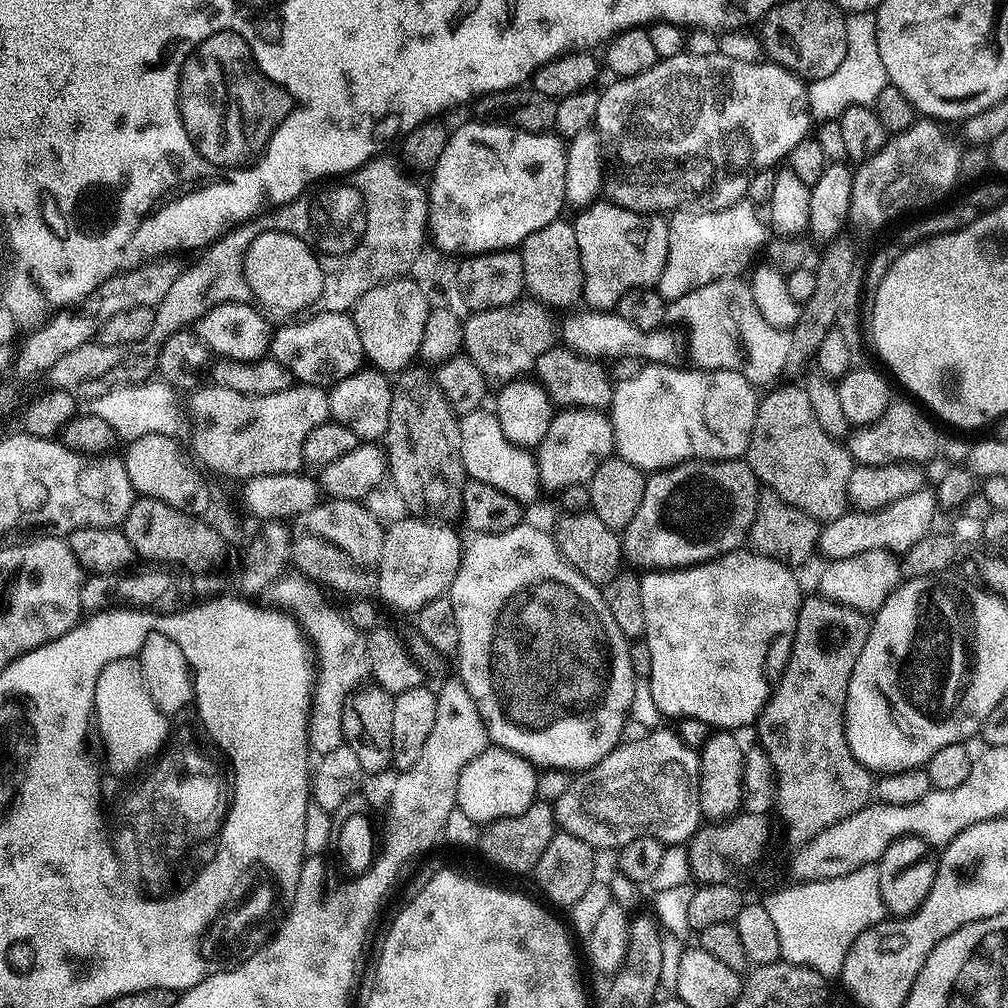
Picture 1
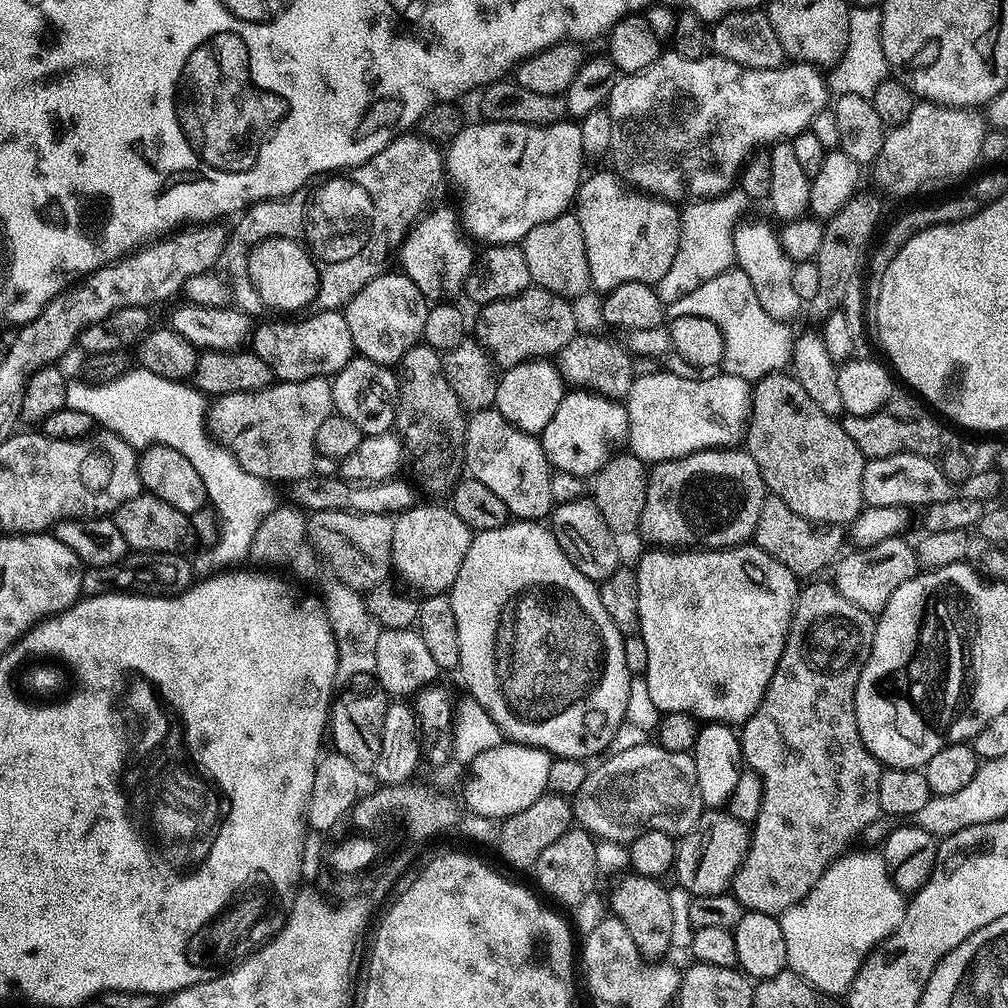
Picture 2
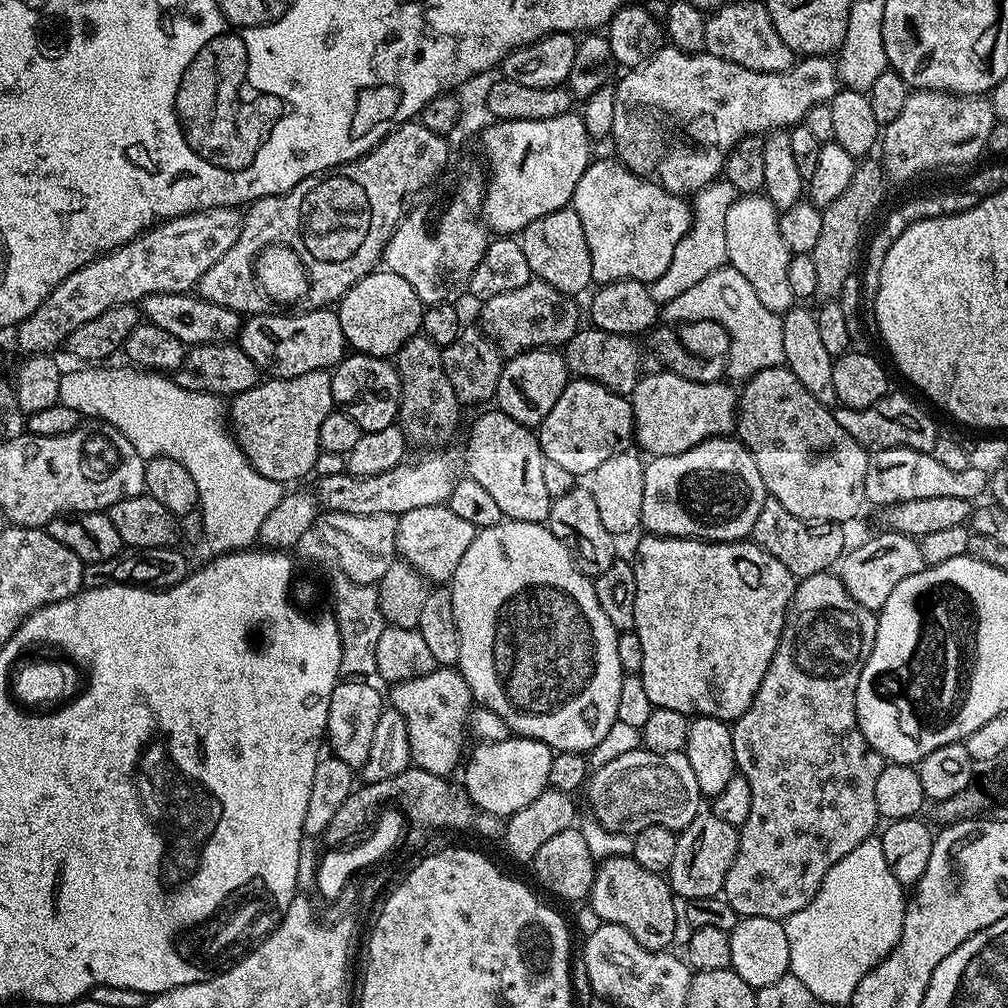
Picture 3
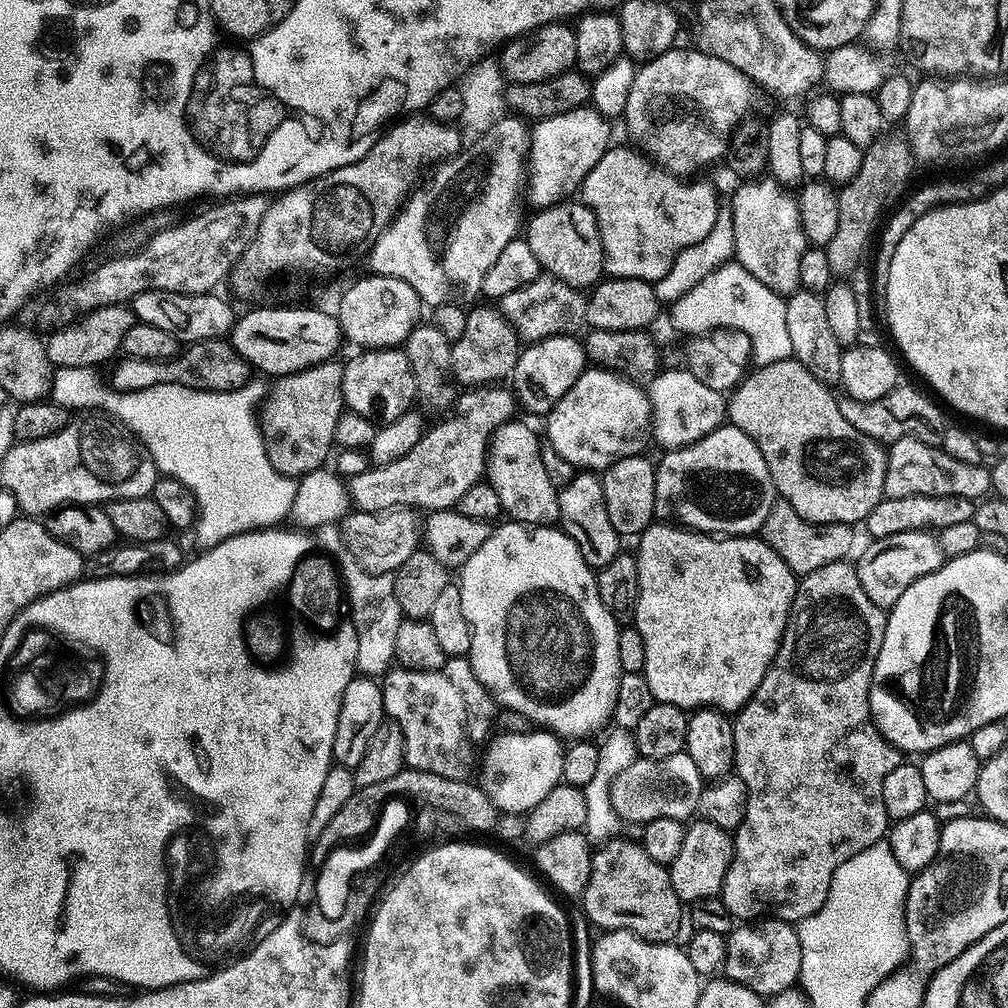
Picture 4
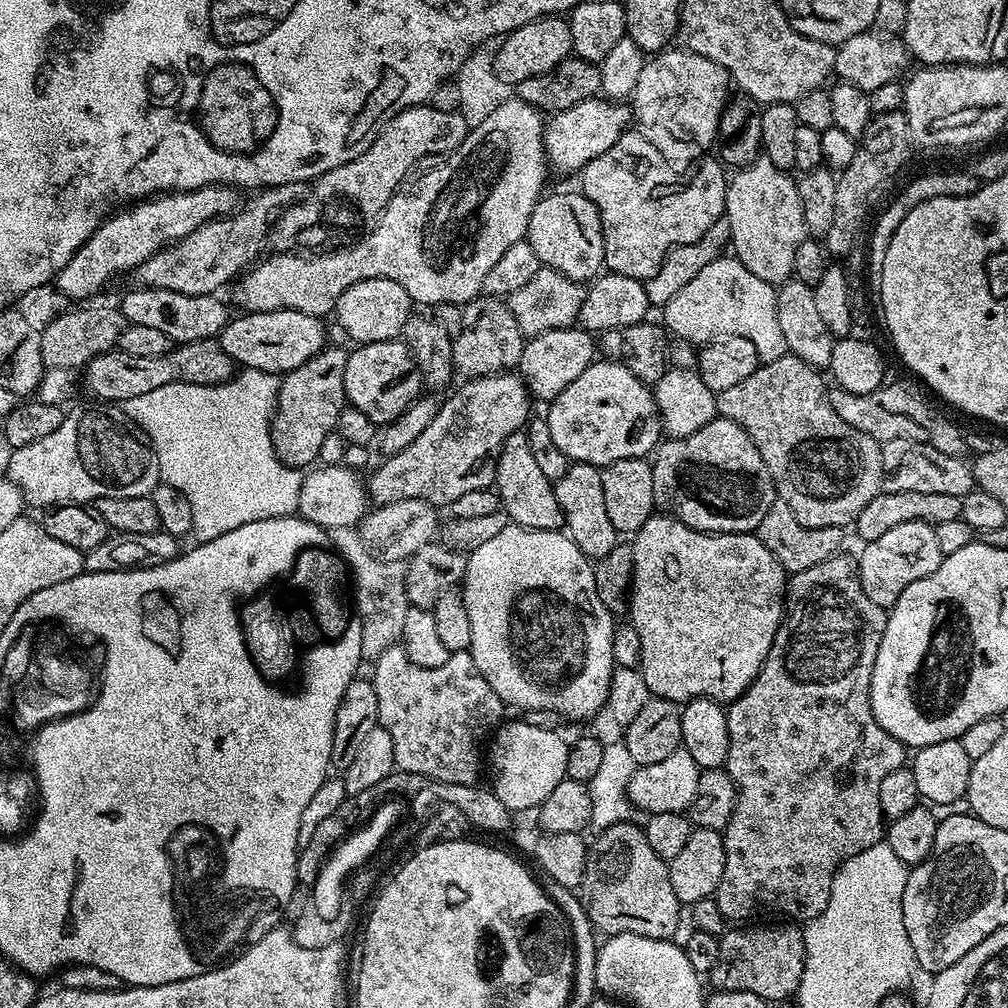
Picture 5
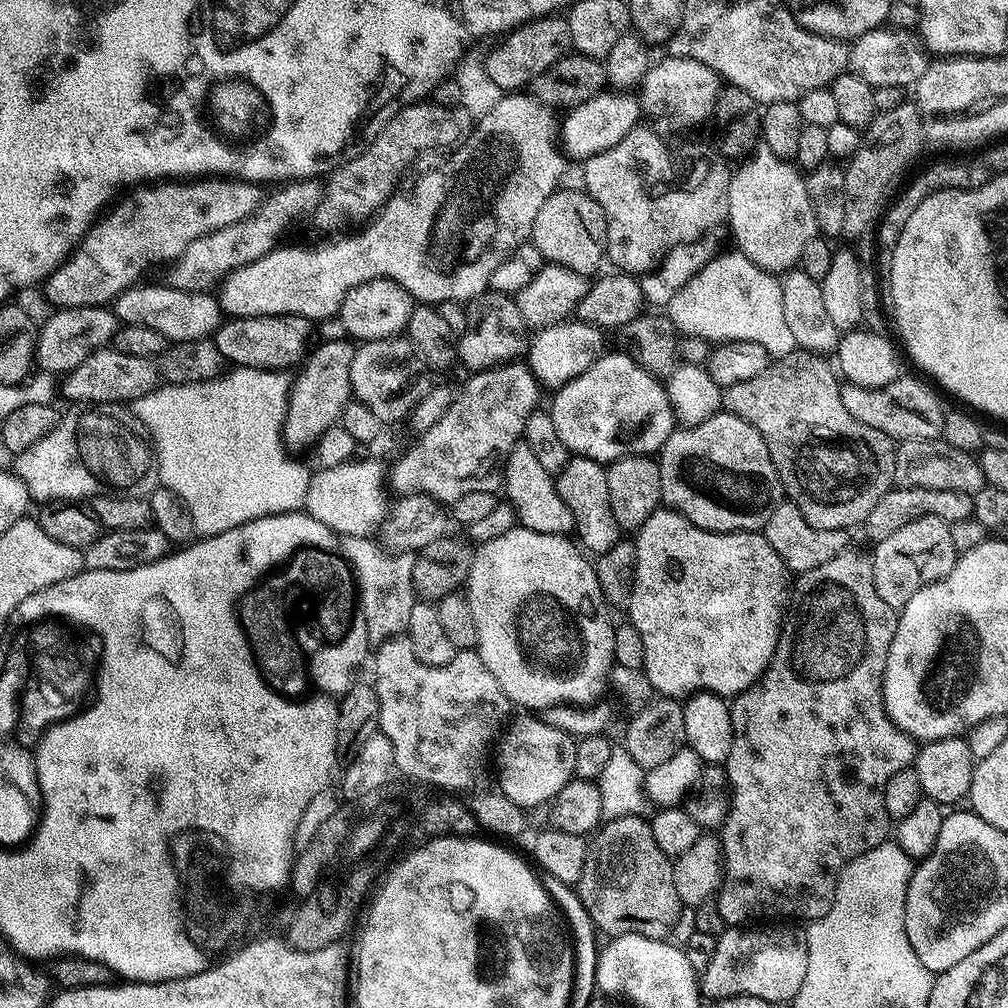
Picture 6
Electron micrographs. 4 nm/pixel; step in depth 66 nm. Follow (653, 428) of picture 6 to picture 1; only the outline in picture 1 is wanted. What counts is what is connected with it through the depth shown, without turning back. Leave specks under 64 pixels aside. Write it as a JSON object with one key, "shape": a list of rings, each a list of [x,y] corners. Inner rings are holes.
{"shape":[[[566,408],[557,411],[550,422],[550,430],[546,430],[546,438],[542,438],[534,452],[541,485],[545,489],[559,490],[575,484],[587,484],[594,470],[598,470],[602,461],[609,459],[613,452],[612,422],[603,411],[595,408]]]}

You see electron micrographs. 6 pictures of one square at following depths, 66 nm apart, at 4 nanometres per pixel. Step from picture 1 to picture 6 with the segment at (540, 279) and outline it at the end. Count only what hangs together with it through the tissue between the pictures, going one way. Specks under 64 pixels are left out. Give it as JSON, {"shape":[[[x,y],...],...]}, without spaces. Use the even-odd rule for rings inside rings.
{"shape":[[[561,187],[550,194],[546,202],[542,202],[542,210],[538,210],[538,218],[534,218],[530,242],[538,246],[545,262],[566,266],[566,270],[574,270],[574,274],[592,278],[601,271],[600,263],[603,265],[606,260],[606,214],[592,196],[579,187],[576,188]]]}

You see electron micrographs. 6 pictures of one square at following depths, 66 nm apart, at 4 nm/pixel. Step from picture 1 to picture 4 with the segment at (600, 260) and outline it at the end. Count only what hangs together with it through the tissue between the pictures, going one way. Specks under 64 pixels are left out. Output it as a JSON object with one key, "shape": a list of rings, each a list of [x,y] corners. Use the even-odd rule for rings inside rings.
{"shape":[[[632,146],[627,147],[609,147],[608,151],[602,154],[602,158],[598,158],[598,162],[592,167],[590,174],[586,174],[584,183],[580,185],[578,192],[582,197],[582,203],[592,211],[596,219],[596,226],[600,231],[600,242],[604,247],[605,273],[612,278],[634,278],[635,280],[655,282],[664,277],[666,270],[670,270],[670,266],[674,266],[674,258],[678,258],[678,254],[682,250],[686,250],[686,246],[694,246],[694,242],[700,242],[710,232],[713,225],[718,222],[718,216],[716,216],[716,192],[708,184],[688,184],[692,182],[685,182],[683,179],[673,176],[671,172],[665,172],[659,164],[649,160],[643,152]]]}

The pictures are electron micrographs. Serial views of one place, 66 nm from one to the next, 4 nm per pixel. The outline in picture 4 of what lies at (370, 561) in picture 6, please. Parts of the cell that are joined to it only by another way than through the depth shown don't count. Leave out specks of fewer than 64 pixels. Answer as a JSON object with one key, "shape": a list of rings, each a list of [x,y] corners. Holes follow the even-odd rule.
{"shape":[[[335,523],[322,525],[315,529],[314,540],[338,565],[343,591],[346,593],[346,608],[352,611],[350,623],[356,633],[357,654],[354,665],[357,673],[380,678],[393,667],[394,637],[402,619],[398,600],[395,597],[395,582],[391,575],[367,572],[350,554],[350,550],[340,537]]]}

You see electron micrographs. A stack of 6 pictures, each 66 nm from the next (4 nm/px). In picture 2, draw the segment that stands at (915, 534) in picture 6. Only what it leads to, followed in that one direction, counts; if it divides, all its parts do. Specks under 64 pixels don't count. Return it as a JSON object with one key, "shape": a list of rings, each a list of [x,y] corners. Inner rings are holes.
{"shape":[[[903,535],[886,538],[886,542],[878,542],[869,548],[856,548],[849,556],[841,555],[834,564],[834,569],[836,568],[834,583],[838,594],[854,602],[858,610],[880,613],[886,602],[890,602],[890,594],[894,594],[894,590],[898,590],[902,582],[918,574],[916,549],[911,543],[908,545],[904,539]]]}

